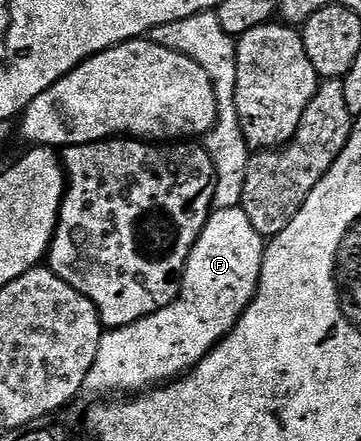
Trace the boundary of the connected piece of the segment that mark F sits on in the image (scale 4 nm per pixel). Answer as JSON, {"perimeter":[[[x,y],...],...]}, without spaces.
{"perimeter":[[[213,209],[188,256],[184,275],[180,279],[180,293],[169,305],[162,307],[162,311],[154,311],[154,315],[146,315],[126,327],[109,329],[101,335],[98,355],[94,355],[94,367],[90,367],[90,375],[86,375],[83,392],[96,397],[92,399],[104,399],[109,395],[139,395],[177,380],[195,369],[208,352],[235,327],[252,302],[260,282],[265,248],[265,238],[254,231],[244,209]]]}

